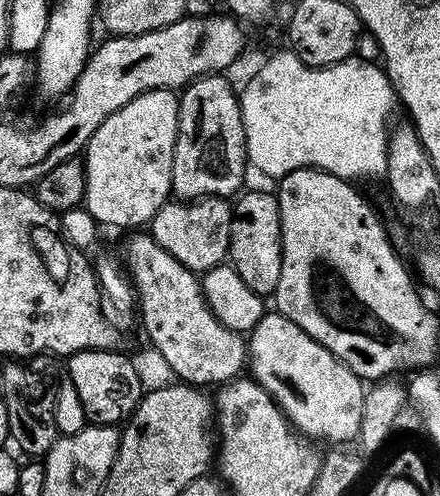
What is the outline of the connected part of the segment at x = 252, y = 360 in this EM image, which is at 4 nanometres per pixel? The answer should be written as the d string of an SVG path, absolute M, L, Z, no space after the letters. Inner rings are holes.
M265 313L247 336L246 359L250 364L251 378L272 396L284 418L301 436L329 439L328 443L332 445L355 440L365 384L342 360L334 357L330 349L298 329L294 321L279 313Z

